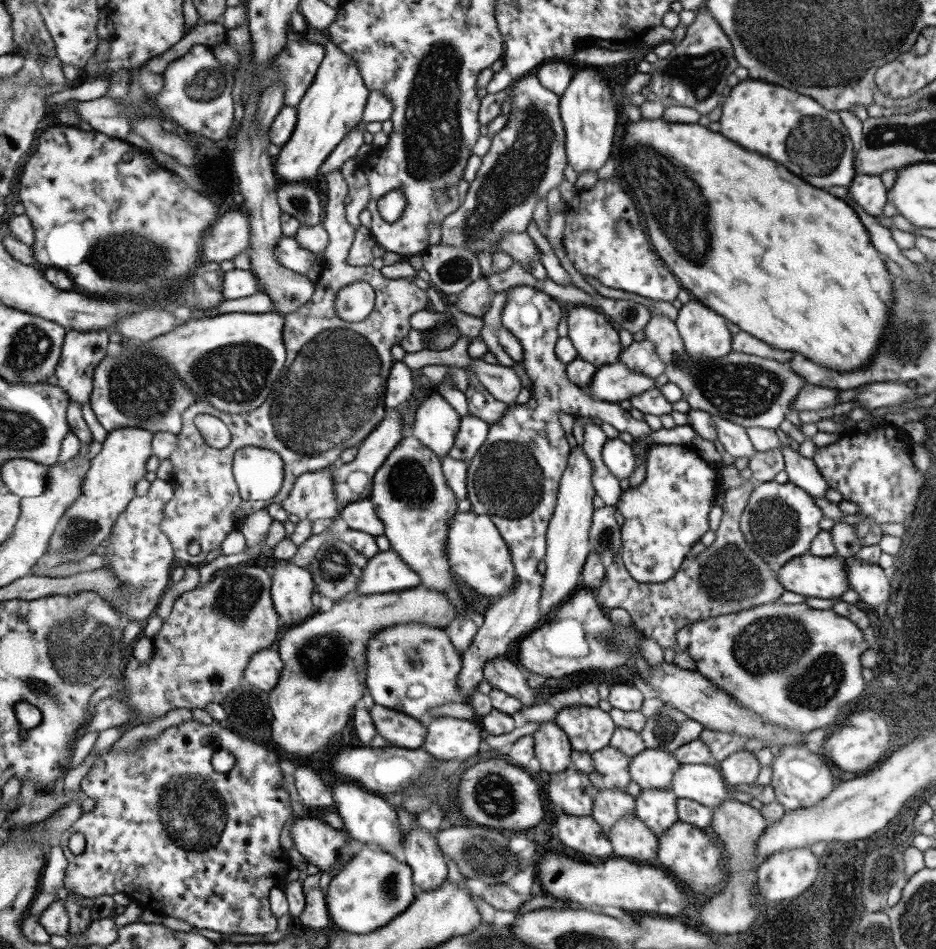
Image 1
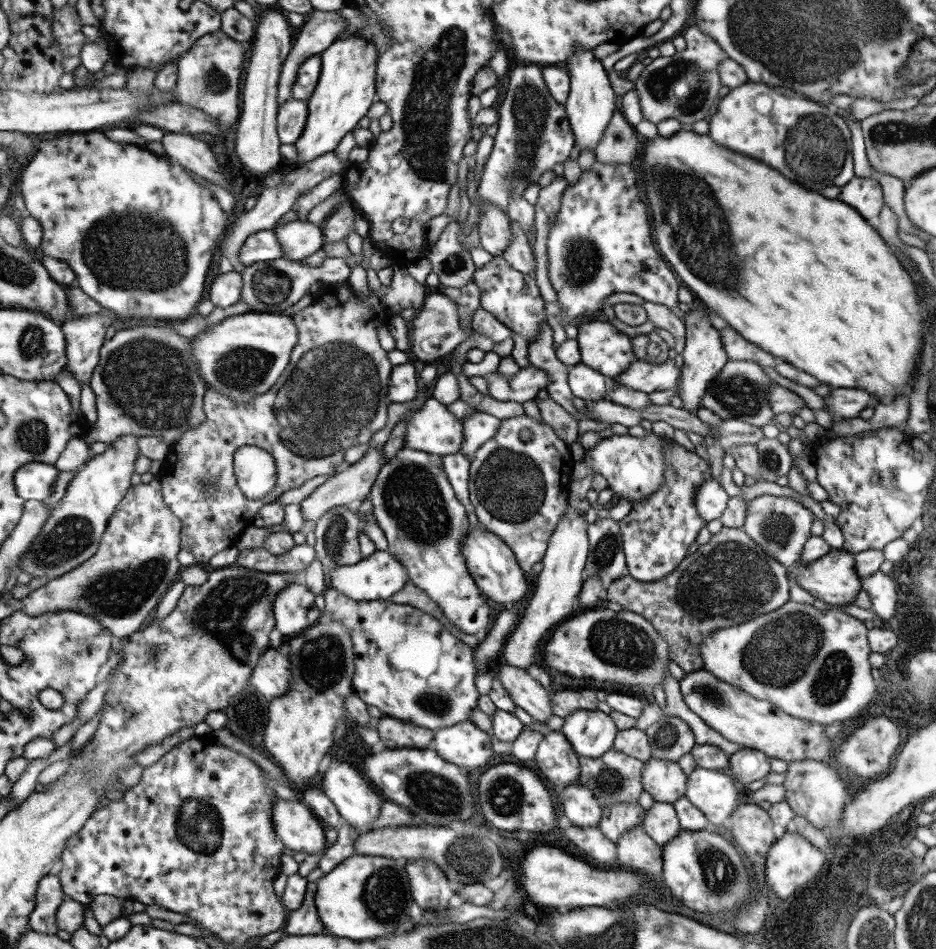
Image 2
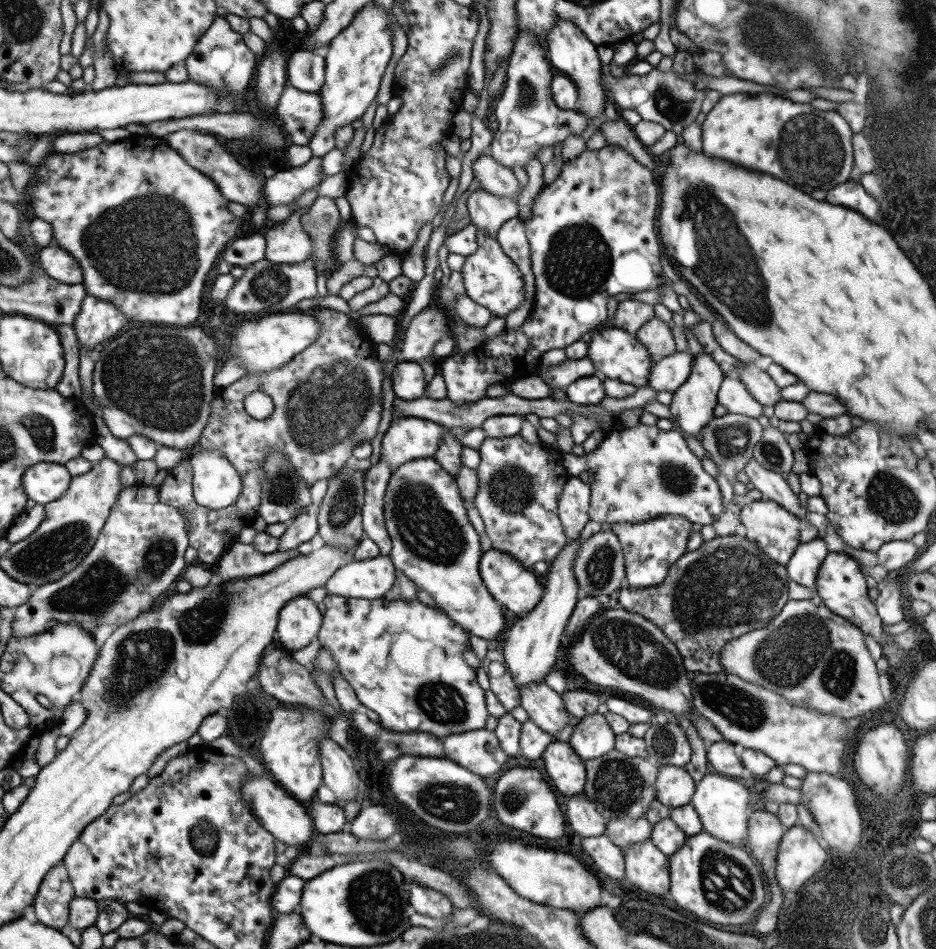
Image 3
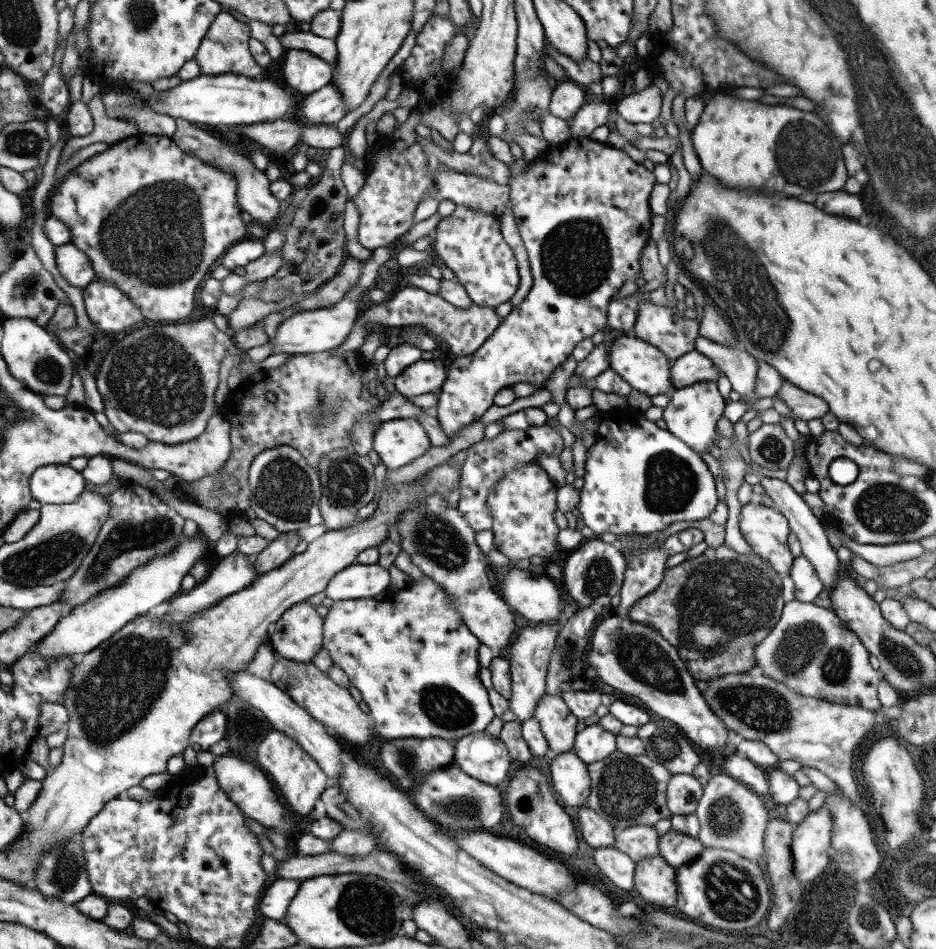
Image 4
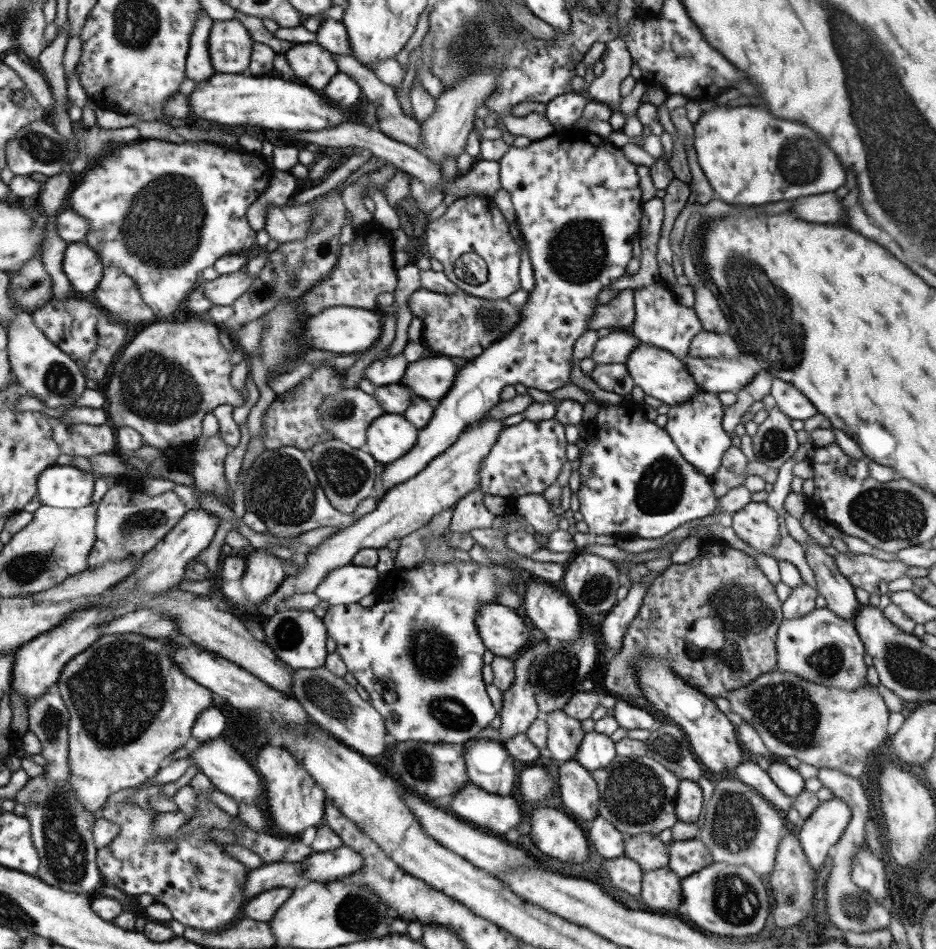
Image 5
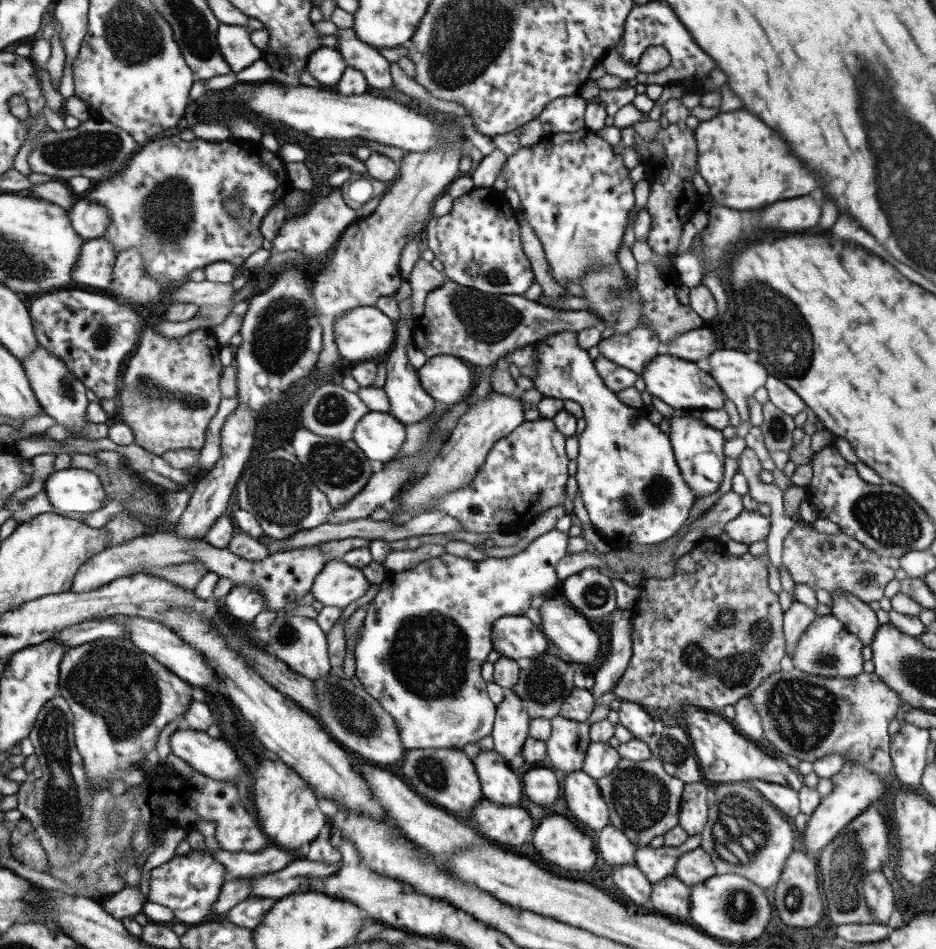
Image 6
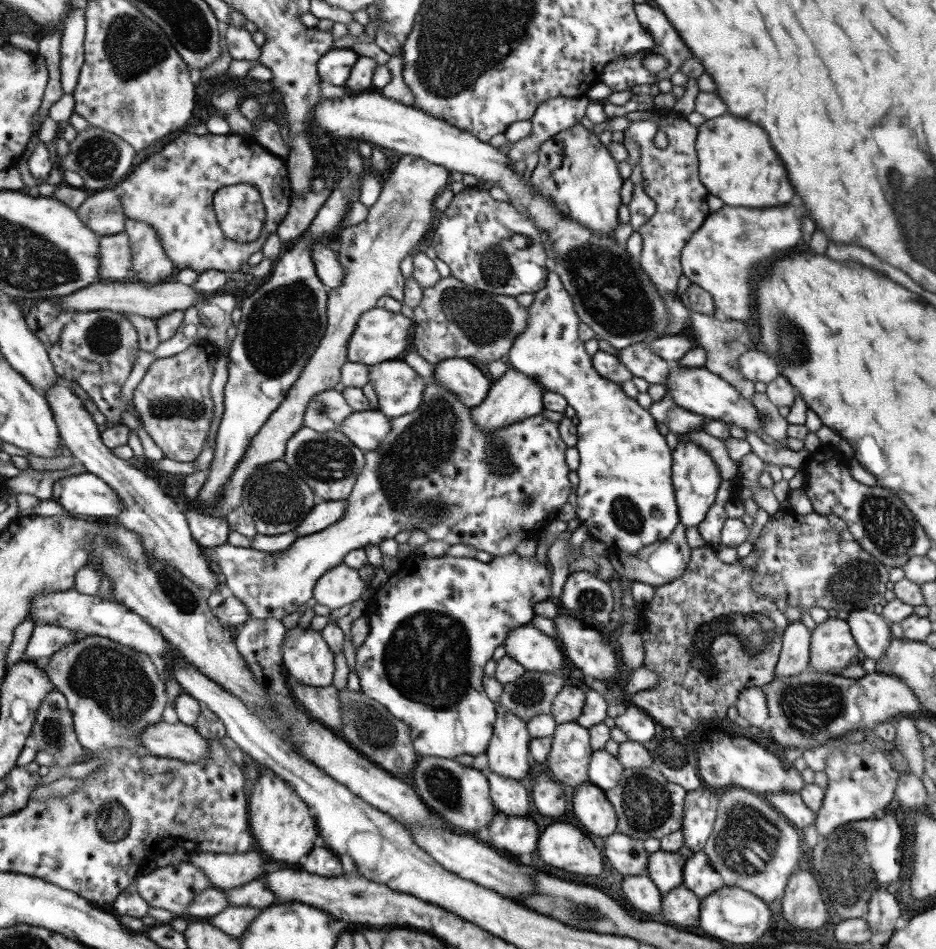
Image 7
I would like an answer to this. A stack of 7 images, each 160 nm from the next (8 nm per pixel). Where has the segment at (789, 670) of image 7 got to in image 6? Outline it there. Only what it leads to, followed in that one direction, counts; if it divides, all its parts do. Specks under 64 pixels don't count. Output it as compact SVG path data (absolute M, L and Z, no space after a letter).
M792 601L790 606L782 612L782 633L784 634L785 655L791 658L796 640L816 617L814 610L799 601Z

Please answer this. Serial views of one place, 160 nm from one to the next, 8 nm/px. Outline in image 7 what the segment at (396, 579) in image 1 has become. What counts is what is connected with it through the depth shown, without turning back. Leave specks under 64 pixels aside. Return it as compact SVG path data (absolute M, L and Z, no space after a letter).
M343 563L331 567L314 583L312 598L330 610L347 606L356 601L367 590L359 578L358 570Z

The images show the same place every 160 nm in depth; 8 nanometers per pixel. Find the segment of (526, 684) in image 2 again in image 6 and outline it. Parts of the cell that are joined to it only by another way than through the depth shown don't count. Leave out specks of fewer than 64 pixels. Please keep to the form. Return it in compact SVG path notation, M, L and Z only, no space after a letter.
M562 716L550 718L550 735L546 744L545 763L554 771L573 772L579 770L590 743L588 723L575 722Z

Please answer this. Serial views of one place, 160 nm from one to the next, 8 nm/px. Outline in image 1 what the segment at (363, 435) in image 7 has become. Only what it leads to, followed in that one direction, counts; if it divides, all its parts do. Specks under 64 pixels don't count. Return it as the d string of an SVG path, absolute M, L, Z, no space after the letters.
M430 391L414 412L411 436L443 458L454 443L459 423L460 416L449 403Z

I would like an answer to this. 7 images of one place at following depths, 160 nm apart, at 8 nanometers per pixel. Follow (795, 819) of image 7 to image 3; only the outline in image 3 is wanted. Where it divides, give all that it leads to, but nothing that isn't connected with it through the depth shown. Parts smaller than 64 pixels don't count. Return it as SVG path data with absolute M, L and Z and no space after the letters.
M725 740L706 744L706 762L715 772L742 781L752 774L741 764L740 758L733 752L733 746Z

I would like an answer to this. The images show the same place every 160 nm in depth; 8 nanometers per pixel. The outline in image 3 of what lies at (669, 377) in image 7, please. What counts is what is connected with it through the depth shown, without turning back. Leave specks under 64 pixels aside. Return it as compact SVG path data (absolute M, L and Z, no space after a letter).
M611 325L595 330L587 343L586 357L593 363L597 375L619 382L629 383L636 387L645 387L653 360L647 349L627 331Z

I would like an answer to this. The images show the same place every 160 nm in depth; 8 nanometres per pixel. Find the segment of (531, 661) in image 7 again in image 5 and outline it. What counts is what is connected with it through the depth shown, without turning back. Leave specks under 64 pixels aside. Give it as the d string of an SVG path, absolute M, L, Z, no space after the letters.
M485 603L474 623L483 647L495 656L513 658L529 648L528 621L508 606Z

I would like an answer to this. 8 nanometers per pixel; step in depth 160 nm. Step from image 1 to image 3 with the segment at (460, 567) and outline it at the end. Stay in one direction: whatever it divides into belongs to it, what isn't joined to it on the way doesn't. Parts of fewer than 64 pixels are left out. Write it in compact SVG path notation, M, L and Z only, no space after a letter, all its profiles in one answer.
M494 549L487 550L481 554L478 569L479 577L491 597L515 614L527 614L541 600L543 586L539 578L532 570L521 566L509 554L503 554Z

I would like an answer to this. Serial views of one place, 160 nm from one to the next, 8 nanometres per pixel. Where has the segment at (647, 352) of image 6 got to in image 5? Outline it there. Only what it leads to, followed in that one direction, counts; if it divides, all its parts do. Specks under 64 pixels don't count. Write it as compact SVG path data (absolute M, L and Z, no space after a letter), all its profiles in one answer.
M611 330L597 339L590 358L594 364L623 363L628 352L639 343L629 330Z

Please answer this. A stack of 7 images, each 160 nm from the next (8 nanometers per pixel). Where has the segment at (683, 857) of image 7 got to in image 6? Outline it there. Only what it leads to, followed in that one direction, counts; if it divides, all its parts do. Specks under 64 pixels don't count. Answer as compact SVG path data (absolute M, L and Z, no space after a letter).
M701 835L688 837L677 846L660 846L653 848L649 845L636 847L633 853L634 865L644 874L644 877L654 883L665 876L674 874L677 857L683 852L700 846Z

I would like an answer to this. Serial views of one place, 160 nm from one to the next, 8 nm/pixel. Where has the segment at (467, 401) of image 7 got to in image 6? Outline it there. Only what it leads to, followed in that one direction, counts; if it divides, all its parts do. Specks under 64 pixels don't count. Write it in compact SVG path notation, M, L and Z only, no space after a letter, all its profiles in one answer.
M449 355L428 358L416 373L422 389L442 406L461 402L476 381L473 367Z

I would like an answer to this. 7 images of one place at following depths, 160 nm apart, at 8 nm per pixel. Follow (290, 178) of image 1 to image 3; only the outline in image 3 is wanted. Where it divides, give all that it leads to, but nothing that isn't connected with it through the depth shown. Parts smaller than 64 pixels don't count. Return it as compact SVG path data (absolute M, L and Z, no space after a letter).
M374 3L364 5L352 21L329 42L322 51L325 80L319 89L323 117L306 144L313 157L322 157L335 146L333 132L341 126L361 118L366 108L375 99L378 86L392 53L391 35L387 15Z

